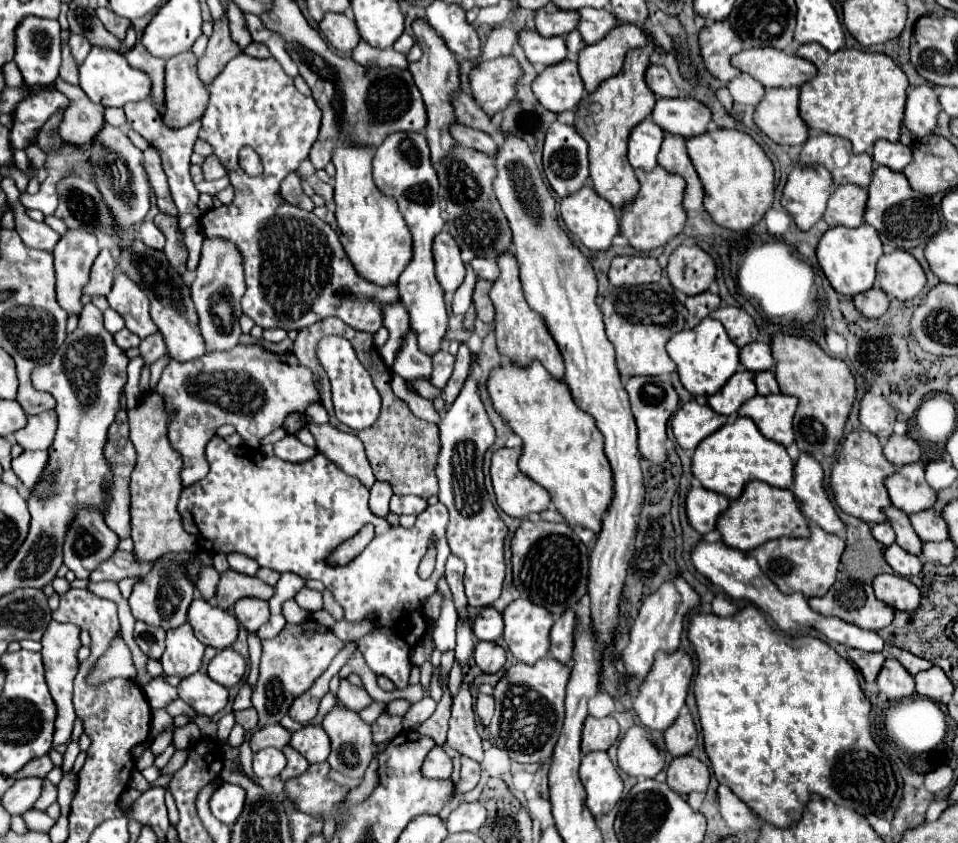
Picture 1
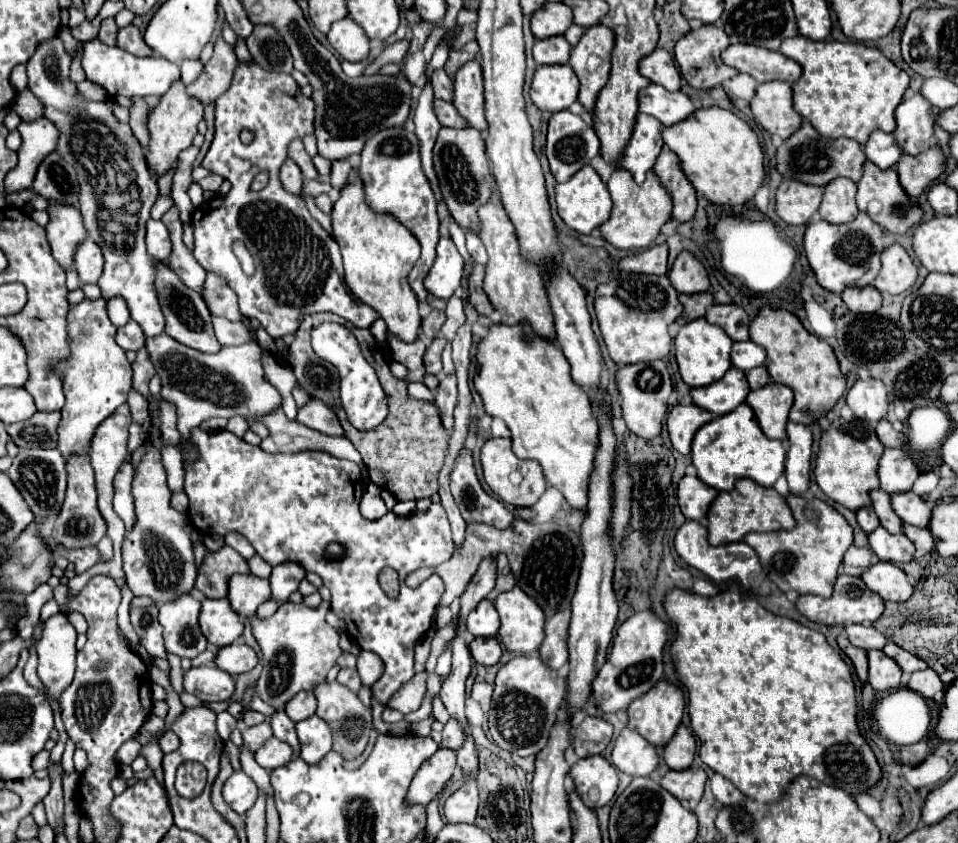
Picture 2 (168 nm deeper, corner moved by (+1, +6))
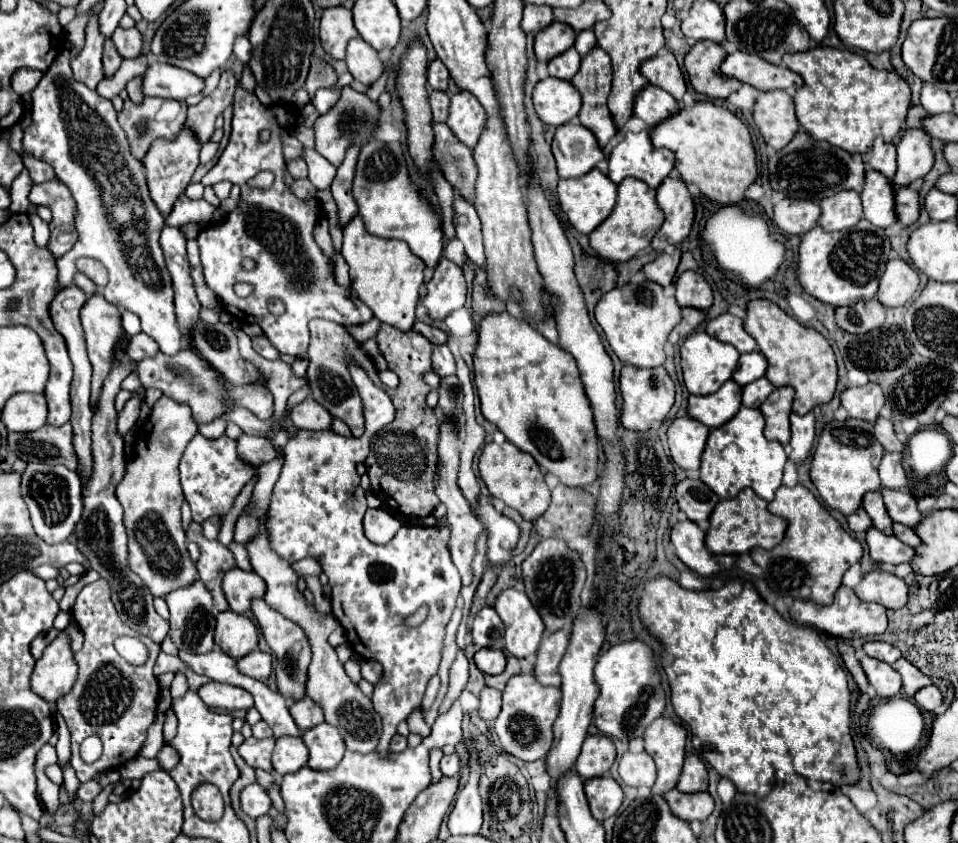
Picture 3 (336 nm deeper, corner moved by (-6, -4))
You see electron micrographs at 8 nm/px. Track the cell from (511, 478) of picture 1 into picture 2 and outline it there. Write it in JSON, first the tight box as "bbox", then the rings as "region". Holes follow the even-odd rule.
{"bbox":[480,438,546,506],"region":[[[490,438],[482,446],[480,462],[484,470],[484,480],[492,492],[496,492],[506,504],[512,506],[534,506],[542,492],[546,490],[542,468],[536,460],[520,460],[512,452],[510,438]]]}

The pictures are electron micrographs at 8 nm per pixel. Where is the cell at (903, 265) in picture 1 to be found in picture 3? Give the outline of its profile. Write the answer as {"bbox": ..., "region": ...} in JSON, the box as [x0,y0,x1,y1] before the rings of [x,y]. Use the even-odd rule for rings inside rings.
{"bbox":[877,258,919,308],"region":[[[895,258],[889,260],[887,264],[887,270],[879,284],[877,298],[885,308],[897,308],[911,302],[917,288],[919,288],[917,272],[905,260]]]}

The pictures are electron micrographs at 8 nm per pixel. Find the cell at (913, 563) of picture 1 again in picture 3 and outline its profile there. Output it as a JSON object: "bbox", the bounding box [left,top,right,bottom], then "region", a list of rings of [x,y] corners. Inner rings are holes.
{"bbox":[867,528,915,564],"region":[[[877,528],[867,530],[867,544],[869,544],[869,554],[875,562],[901,564],[901,562],[911,562],[915,556],[913,548],[901,544],[901,540],[897,540],[895,536],[879,532]]]}

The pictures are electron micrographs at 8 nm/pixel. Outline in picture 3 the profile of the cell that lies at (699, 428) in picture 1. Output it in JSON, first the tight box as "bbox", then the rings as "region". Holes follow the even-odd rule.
{"bbox":[667,416,709,470],"region":[[[689,416],[675,418],[667,430],[671,458],[683,470],[697,470],[709,428]]]}

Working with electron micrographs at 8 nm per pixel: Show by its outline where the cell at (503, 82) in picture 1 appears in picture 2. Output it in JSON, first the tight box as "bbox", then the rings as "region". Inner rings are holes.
{"bbox":[454,60,486,130],"region":[[[478,60],[464,64],[454,76],[454,100],[458,114],[476,130],[486,130],[484,118],[484,86],[482,86],[482,68]]]}

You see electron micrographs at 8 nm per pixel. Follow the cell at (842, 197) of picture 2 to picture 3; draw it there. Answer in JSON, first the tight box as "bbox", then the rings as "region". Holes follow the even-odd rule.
{"bbox":[819,192,863,232],"region":[[[837,192],[821,202],[821,210],[823,214],[819,218],[819,226],[823,226],[827,232],[851,228],[863,218],[861,198],[857,192]]]}

